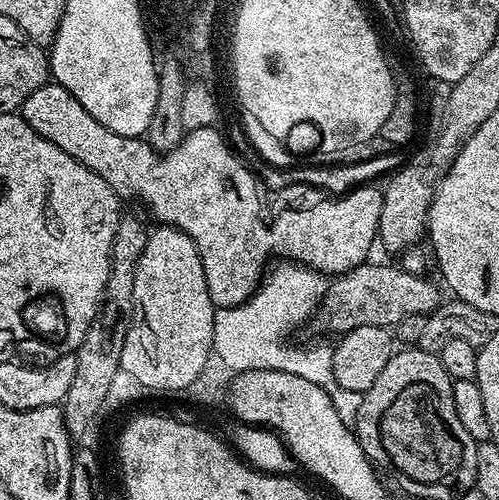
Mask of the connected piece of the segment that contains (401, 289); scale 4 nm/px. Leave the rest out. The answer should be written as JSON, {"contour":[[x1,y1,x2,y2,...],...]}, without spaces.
{"contour":[[366,261,353,271,338,275,325,288,325,296,315,312,316,322,321,322,325,331,334,331,337,337,360,326,373,325,396,328,403,317,430,315,443,302,442,288,425,275,407,273,400,265,388,267,385,263]]}

